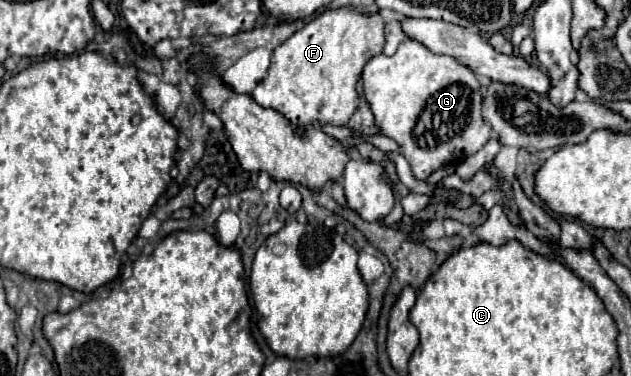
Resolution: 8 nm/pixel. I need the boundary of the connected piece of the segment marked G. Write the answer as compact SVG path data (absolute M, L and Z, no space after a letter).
M405 39L405 43L401 43L393 57L371 57L363 69L363 91L365 105L373 113L377 133L393 139L399 145L399 151L409 161L413 175L421 181L445 163L457 165L461 159L471 157L491 137L491 131L489 127L485 127L485 121L481 117L481 85L475 73L469 67L459 65L449 55L431 53L415 39Z

